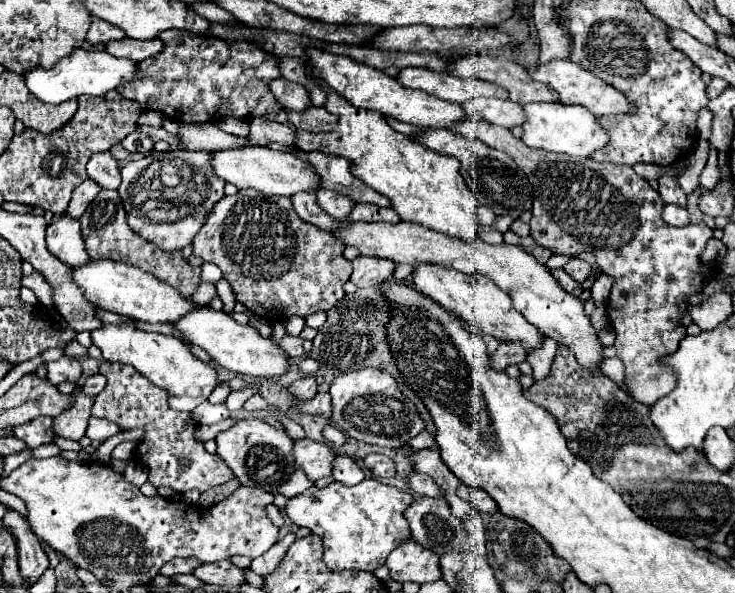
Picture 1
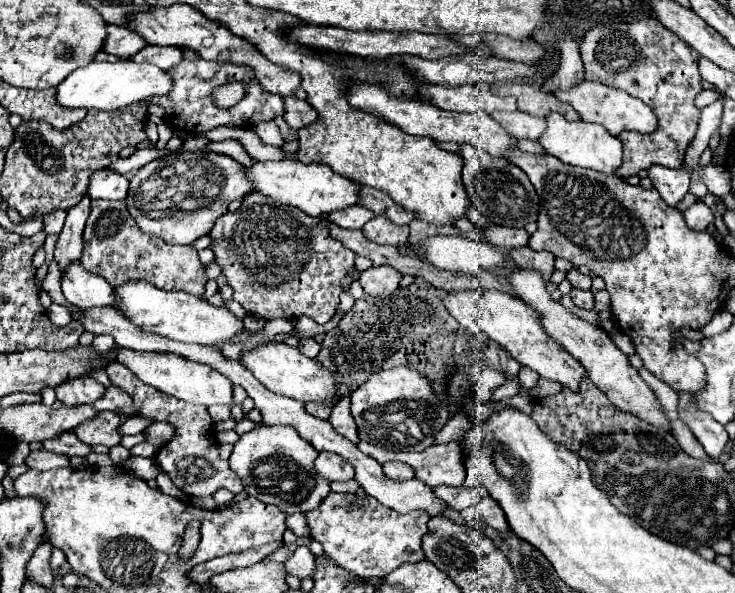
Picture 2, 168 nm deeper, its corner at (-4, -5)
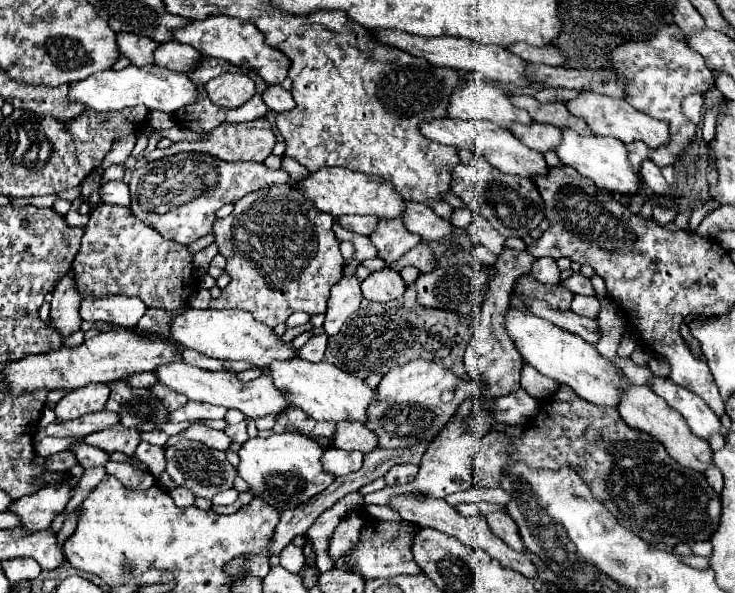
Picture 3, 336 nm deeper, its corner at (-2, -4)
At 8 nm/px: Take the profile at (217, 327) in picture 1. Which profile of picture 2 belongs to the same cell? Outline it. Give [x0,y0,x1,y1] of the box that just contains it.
[240,344,342,406]

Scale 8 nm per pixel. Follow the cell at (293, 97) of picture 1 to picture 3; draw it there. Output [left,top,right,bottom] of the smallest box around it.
[174,15,290,85]

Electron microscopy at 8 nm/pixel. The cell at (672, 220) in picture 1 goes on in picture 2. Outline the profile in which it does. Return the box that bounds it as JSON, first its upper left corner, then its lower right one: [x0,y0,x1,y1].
[684,202,714,230]

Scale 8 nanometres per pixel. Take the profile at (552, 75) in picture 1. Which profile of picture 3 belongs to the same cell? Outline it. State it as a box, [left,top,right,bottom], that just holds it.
[564,91,668,149]

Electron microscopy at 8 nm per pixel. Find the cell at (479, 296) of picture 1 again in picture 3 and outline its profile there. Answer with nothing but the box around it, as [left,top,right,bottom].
[504,305,622,407]

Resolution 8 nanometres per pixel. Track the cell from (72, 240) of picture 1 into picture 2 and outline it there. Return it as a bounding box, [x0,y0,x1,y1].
[62,264,114,308]

